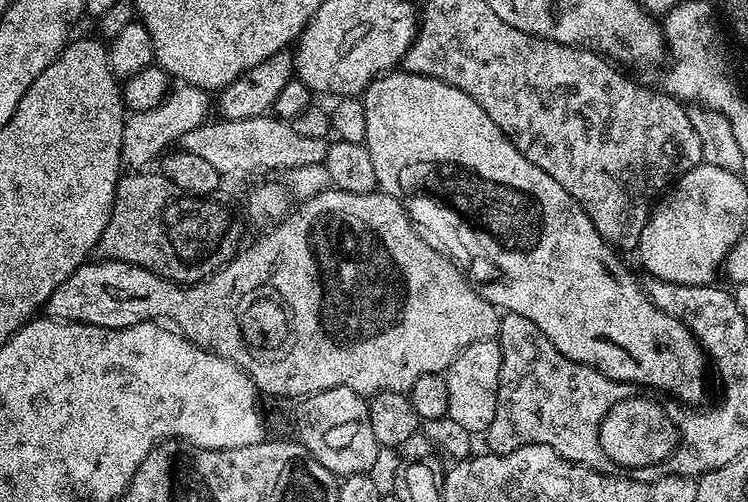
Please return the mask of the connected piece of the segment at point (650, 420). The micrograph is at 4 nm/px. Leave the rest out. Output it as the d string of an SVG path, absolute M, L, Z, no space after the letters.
M637 394L618 402L606 414L606 418L600 423L600 445L607 454L613 465L624 467L624 470L633 468L645 468L651 464L660 464L663 460L672 455L678 443L678 433L674 422L669 418L667 412L659 403L655 404L652 400L647 400L643 394Z

